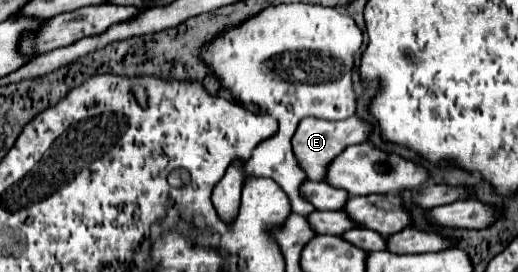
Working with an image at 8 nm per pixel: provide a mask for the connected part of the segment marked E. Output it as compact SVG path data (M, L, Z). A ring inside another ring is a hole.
M351 116L347 120L339 120L339 122L305 118L299 122L299 128L293 134L291 144L293 144L295 158L297 158L299 166L303 168L305 176L313 182L319 182L319 180L323 180L323 170L327 170L327 162L331 162L331 158L335 158L335 154L341 154L347 146L365 142L369 132L371 132L371 126L365 124L363 120L359 120L357 116Z

